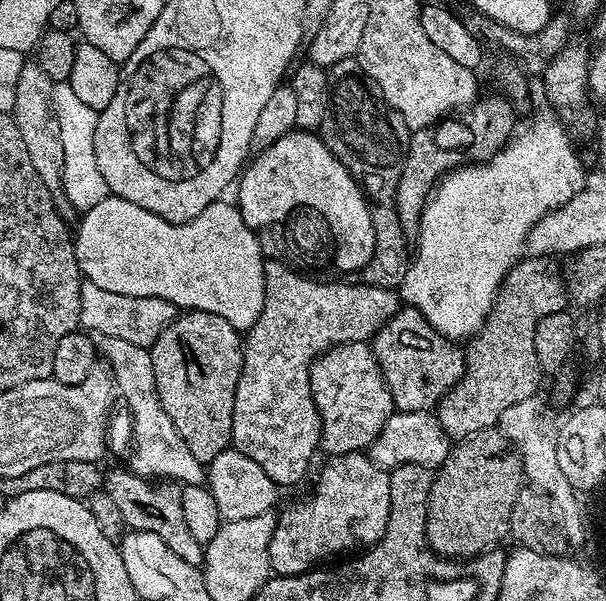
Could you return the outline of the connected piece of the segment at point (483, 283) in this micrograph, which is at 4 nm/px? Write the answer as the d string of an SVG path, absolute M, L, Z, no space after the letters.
M553 112L542 113L538 117L538 129L522 129L519 128L503 145L499 153L489 158L485 163L478 163L482 165L466 165L455 168L453 171L446 174L442 178L437 189L434 191L430 200L426 203L426 209L422 212L422 224L418 226L416 240L418 240L418 254L417 251L413 254L410 262L410 268L406 271L406 280L404 282L404 290L406 289L406 297L404 293L404 301L407 306L419 309L423 317L433 327L437 333L441 333L448 341L455 343L461 342L460 339L469 339L477 333L478 328L486 321L486 316L490 314L490 309L494 305L494 299L498 295L498 290L502 287L502 282L506 280L506 274L518 264L519 260L513 258L513 251L510 248L510 240L516 239L520 227L524 227L524 223L528 217L532 215L538 216L538 213L545 216L546 213L552 212L561 205L568 203L582 187L586 184L588 176L587 170L582 170L582 161L578 158L578 153L574 150L574 141L570 138L570 133L553 117Z

